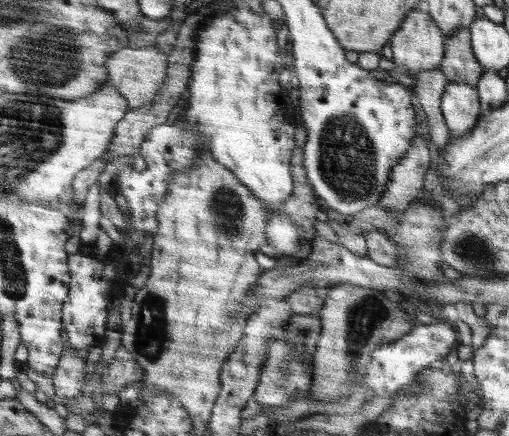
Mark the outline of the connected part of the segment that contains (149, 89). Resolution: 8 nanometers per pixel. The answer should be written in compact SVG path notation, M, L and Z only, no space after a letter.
M143 47L140 49L124 48L116 51L107 60L106 65L110 71L109 83L125 99L131 109L142 108L152 104L163 88L163 82L167 78L167 55L162 54L156 47Z

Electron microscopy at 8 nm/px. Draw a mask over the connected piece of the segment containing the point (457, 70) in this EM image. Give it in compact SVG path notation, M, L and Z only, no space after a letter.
M460 29L446 38L446 56L438 69L449 81L464 80L476 88L479 76L484 72L471 48L471 30Z

